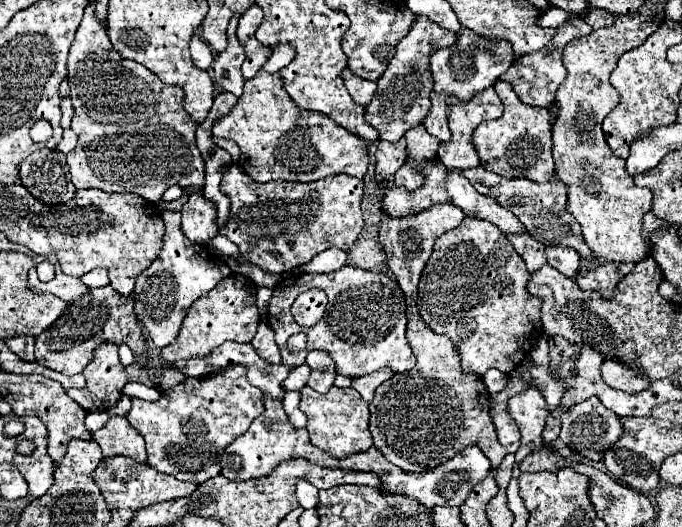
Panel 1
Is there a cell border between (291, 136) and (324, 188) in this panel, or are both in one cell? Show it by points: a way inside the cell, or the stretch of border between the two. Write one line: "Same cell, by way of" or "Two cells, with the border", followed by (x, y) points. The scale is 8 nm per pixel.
Two cells, with the border (237, 163), (257, 183), (268, 183), (277, 179), (312, 183), (331, 175), (340, 174), (363, 179)

